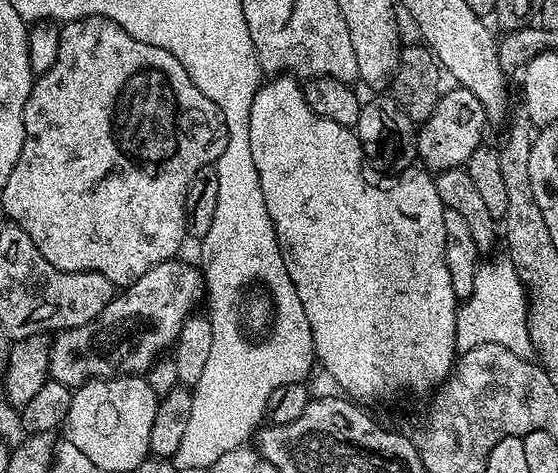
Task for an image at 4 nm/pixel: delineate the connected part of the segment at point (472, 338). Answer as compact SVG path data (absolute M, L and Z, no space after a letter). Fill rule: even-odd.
M510 259L487 260L480 263L473 278L473 294L458 305L455 314L455 347L460 353L477 346L496 344L513 350L513 354L530 357L533 349L527 325L527 292L517 278Z

